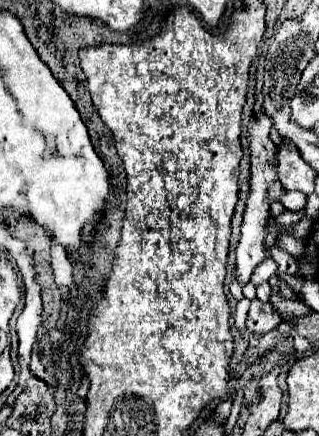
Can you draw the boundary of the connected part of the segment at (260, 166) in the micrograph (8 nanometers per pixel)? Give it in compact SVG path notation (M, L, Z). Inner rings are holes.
M260 115L260 119L252 119L248 125L248 145L252 151L252 179L250 179L250 195L246 201L244 211L244 223L242 223L242 235L236 247L236 279L240 285L246 285L250 281L250 275L254 267L264 259L264 237L268 233L266 229L266 217L270 215L270 201L278 201L284 193L280 179L278 179L278 147L268 139L272 129L272 121L266 115Z

